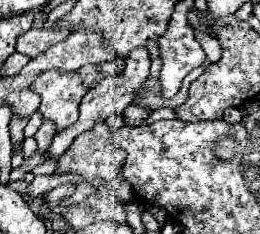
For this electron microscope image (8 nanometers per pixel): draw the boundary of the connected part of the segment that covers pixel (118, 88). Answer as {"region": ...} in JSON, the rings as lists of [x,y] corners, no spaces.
{"region":[[[145,46],[141,48],[135,48],[129,56],[127,56],[127,70],[123,76],[117,76],[117,78],[105,78],[101,80],[93,90],[89,90],[81,102],[81,112],[79,112],[79,120],[65,132],[59,132],[55,134],[53,138],[53,144],[51,144],[51,150],[49,150],[49,156],[47,158],[55,158],[61,156],[61,152],[65,152],[65,148],[69,148],[69,144],[75,140],[77,134],[93,128],[93,124],[99,120],[99,118],[109,118],[111,114],[115,116],[121,116],[123,110],[133,102],[135,98],[135,92],[143,86],[143,82],[149,78],[149,66],[151,66],[151,58],[149,58],[149,50]]]}

